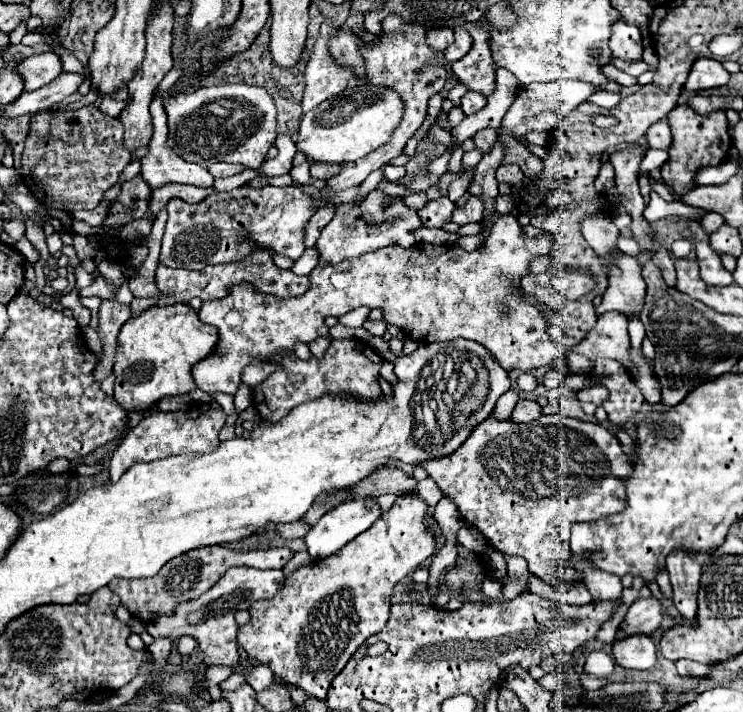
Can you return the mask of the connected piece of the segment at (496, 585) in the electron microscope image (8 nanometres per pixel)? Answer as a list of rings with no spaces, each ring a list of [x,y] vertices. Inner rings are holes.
[[[487,576],[481,584],[482,592],[492,599],[502,595],[502,583],[499,580]]]

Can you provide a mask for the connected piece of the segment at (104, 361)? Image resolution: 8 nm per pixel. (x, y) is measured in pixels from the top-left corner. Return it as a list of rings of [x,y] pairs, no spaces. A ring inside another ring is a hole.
[[[105,299],[99,307],[99,337],[103,343],[103,357],[95,369],[95,379],[103,381],[111,369],[115,359],[115,347],[117,347],[117,333],[121,325],[131,317],[129,305],[119,303],[115,299]]]

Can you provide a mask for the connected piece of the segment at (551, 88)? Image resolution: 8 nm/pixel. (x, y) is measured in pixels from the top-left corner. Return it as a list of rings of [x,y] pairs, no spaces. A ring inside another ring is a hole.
[[[549,81],[549,83],[533,83],[525,85],[519,93],[515,103],[507,109],[507,115],[503,117],[499,133],[509,133],[513,137],[523,137],[529,131],[551,131],[559,123],[561,117],[569,115],[577,105],[581,105],[587,97],[591,97],[597,89],[589,83],[581,81]]]

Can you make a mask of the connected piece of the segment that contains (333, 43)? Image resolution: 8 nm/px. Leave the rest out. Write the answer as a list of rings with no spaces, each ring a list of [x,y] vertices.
[[[337,29],[337,33],[329,39],[329,55],[339,67],[351,69],[361,81],[365,79],[365,57],[361,57],[361,47],[351,31]]]

